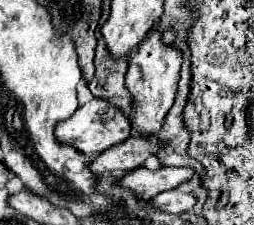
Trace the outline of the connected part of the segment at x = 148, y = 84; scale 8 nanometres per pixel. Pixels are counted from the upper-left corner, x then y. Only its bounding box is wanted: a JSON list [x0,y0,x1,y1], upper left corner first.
[126,29,182,137]

